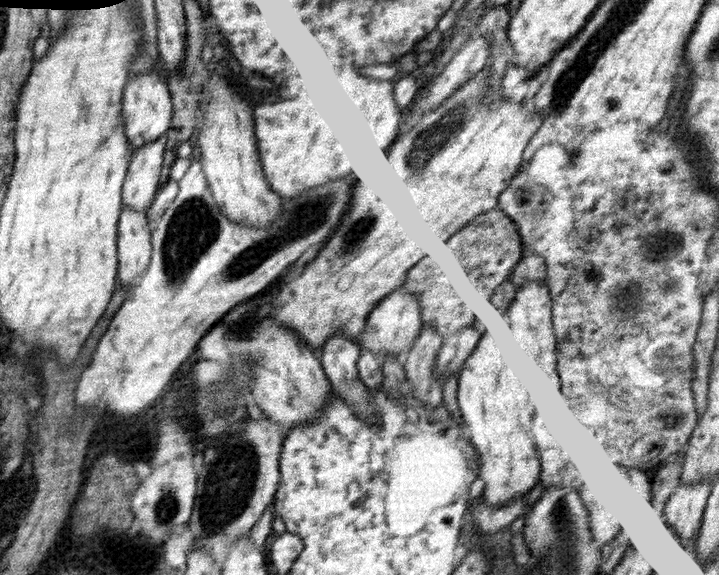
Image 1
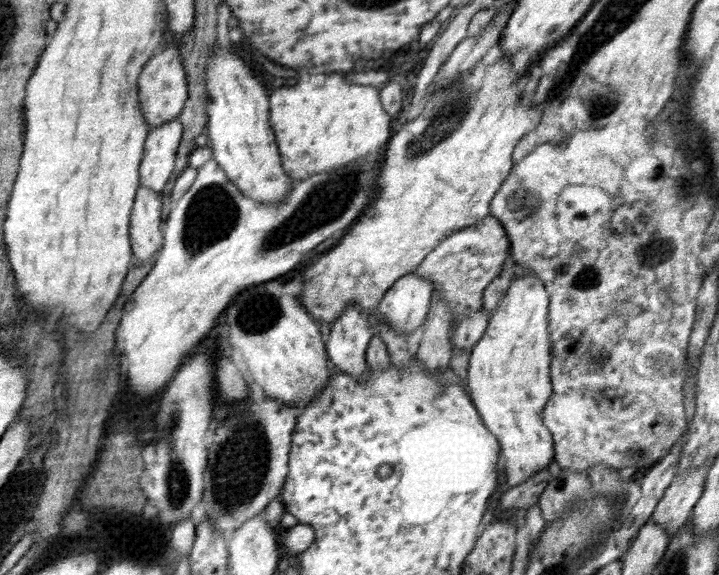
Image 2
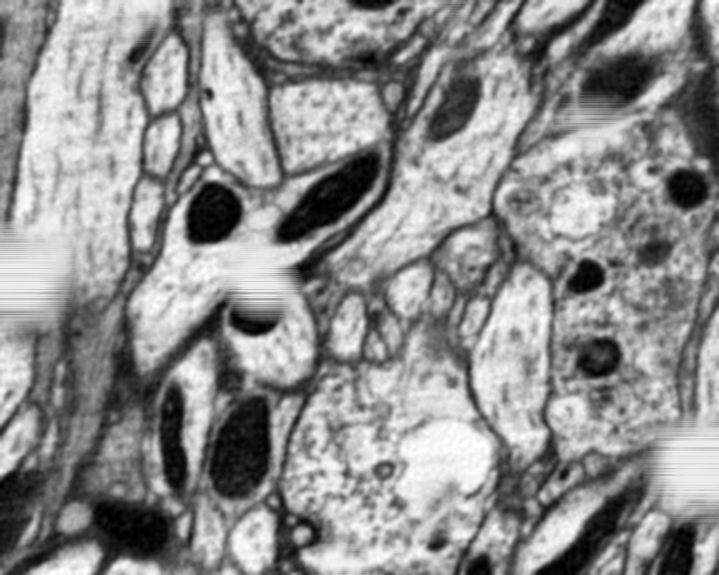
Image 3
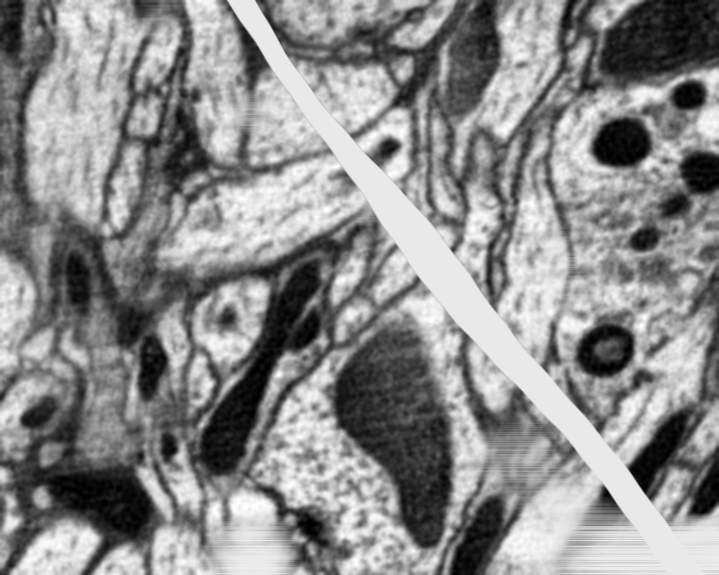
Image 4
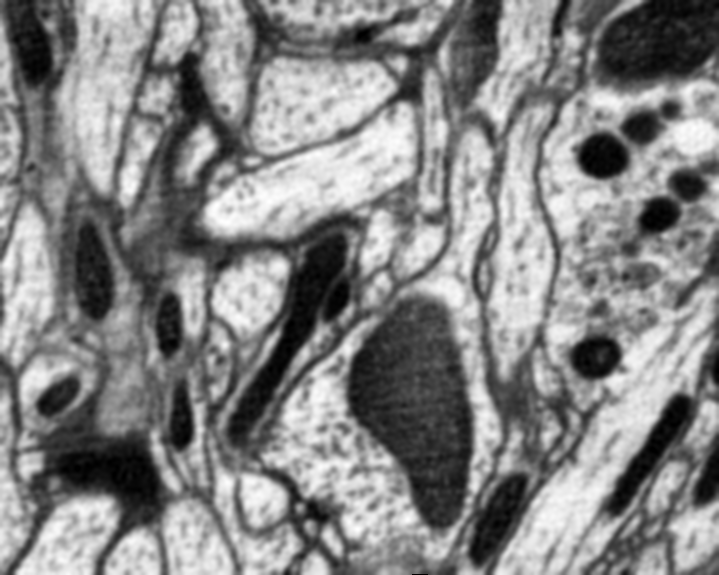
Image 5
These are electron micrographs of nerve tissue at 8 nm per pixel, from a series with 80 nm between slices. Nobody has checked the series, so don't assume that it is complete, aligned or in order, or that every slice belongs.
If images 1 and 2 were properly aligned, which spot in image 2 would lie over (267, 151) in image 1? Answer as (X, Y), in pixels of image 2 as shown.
(284, 139)

